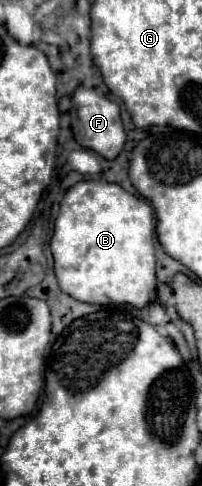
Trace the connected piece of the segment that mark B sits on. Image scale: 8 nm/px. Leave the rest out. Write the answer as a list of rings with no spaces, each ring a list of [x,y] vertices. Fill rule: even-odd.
[[[77,182],[61,200],[51,252],[59,288],[95,306],[131,304],[143,308],[155,292],[155,216],[149,202],[127,194],[119,184]]]

